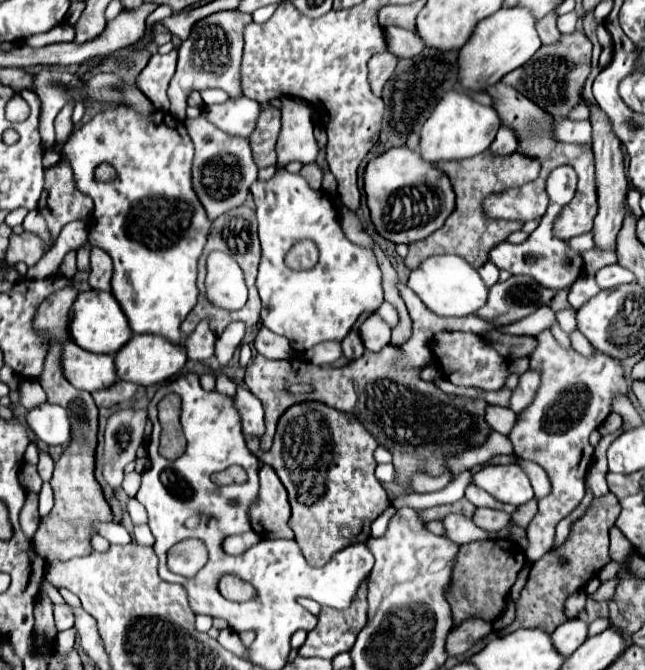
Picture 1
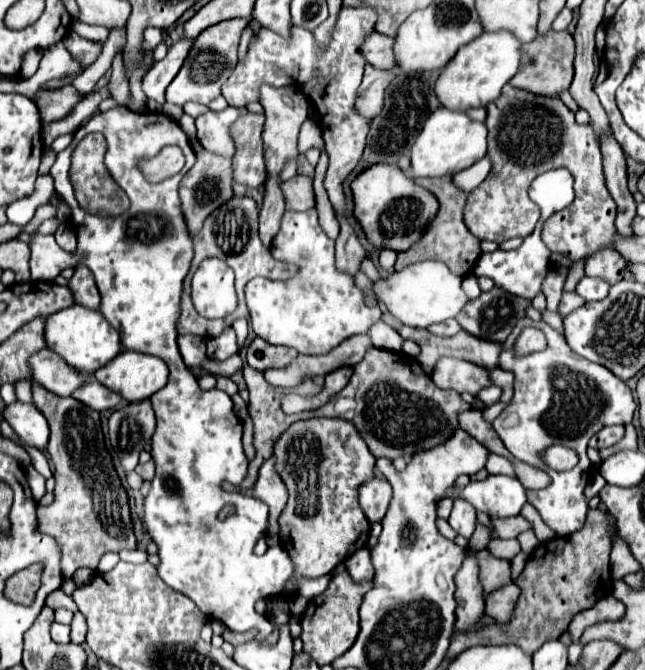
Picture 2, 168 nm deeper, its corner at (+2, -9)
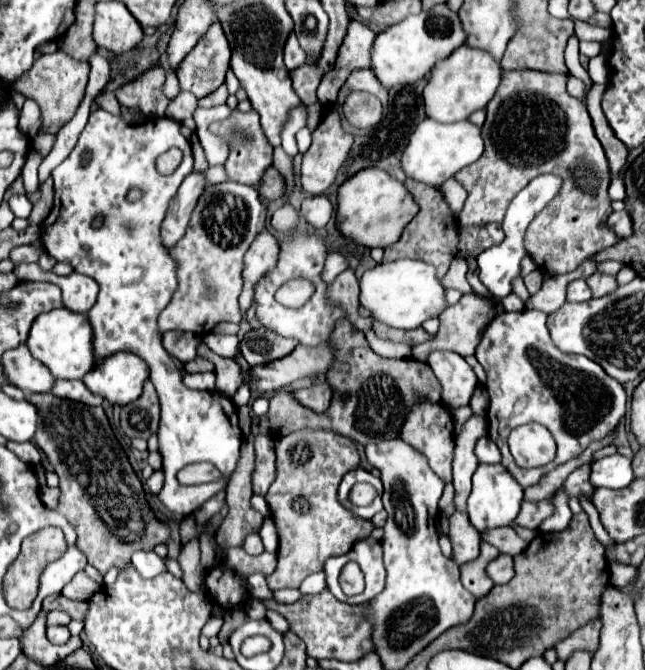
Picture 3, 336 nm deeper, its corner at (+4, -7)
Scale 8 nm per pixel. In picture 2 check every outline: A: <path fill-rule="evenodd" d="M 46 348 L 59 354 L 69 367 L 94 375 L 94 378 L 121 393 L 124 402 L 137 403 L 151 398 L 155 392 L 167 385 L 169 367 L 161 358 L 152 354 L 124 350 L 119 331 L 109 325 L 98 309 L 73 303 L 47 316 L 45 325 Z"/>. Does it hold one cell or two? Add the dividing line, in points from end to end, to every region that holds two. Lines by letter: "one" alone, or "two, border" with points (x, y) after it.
A: two, border (123, 350), (100, 367), (94, 374)

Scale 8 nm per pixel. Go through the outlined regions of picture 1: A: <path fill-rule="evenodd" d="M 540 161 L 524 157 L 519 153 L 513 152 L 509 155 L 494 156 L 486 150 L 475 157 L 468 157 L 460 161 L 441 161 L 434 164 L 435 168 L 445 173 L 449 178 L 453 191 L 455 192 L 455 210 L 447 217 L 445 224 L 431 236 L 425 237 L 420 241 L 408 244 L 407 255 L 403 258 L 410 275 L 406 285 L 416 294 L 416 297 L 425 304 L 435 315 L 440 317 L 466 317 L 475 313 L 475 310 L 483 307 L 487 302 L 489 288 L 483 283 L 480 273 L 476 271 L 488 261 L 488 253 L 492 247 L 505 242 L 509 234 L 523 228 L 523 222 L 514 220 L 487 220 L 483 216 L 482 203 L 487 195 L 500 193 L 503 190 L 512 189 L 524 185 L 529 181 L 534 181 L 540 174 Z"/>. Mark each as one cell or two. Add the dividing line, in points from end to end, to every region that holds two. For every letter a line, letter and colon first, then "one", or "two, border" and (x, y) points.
A: two, border (475, 269), (460, 256), (444, 253), (427, 256), (415, 268), (410, 270)

